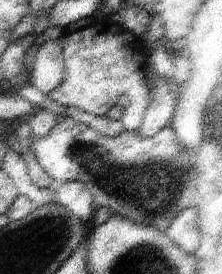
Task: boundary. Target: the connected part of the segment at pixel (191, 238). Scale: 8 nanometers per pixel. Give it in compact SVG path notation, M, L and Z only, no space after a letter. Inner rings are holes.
M185 208L183 212L179 212L179 216L175 216L175 220L171 222L171 226L165 230L169 240L181 248L181 252L193 252L199 244L199 232L195 226L195 208Z

